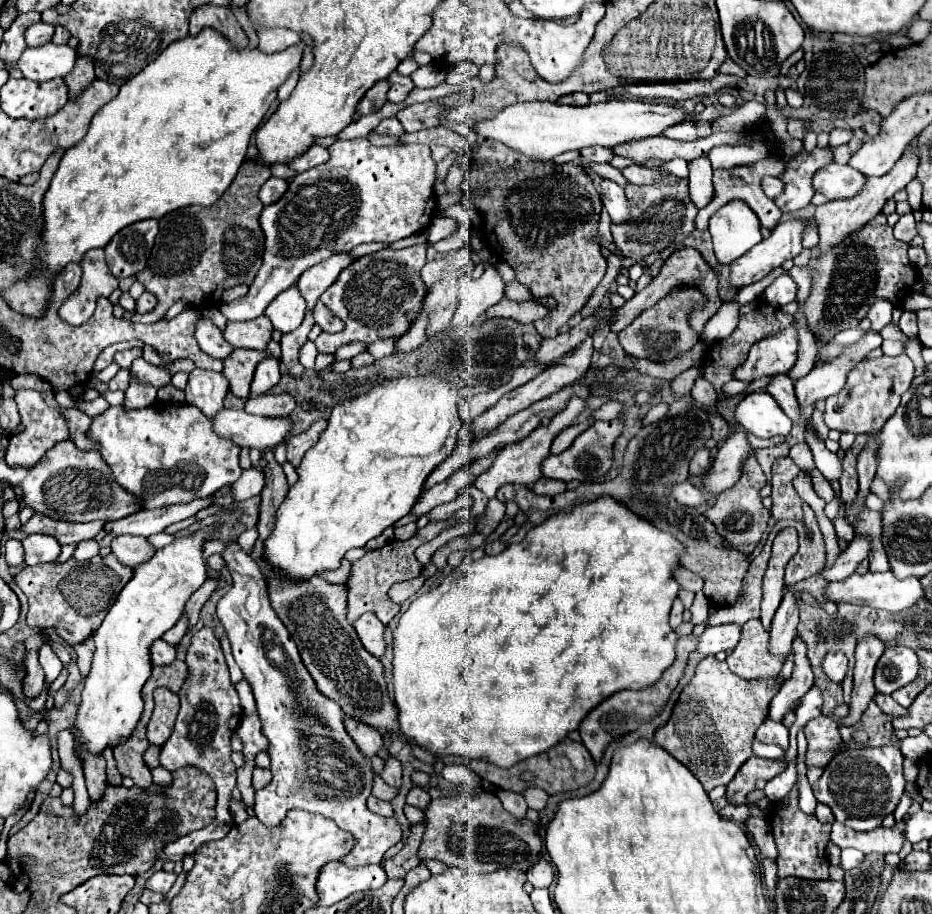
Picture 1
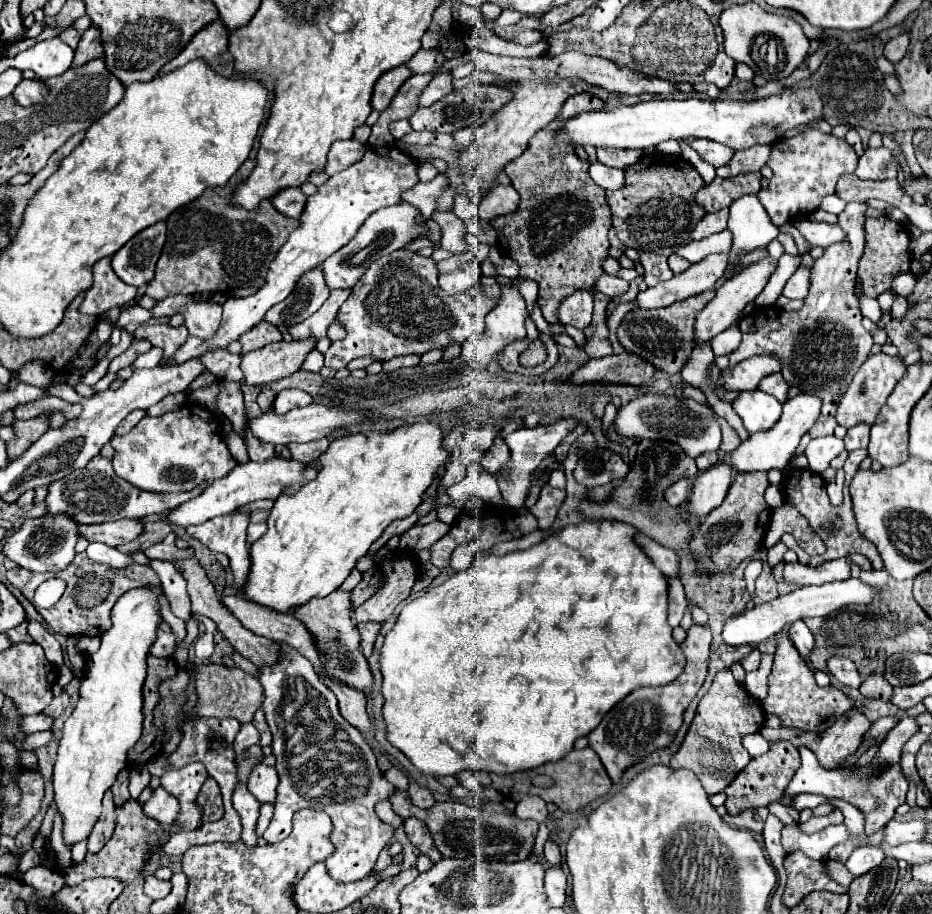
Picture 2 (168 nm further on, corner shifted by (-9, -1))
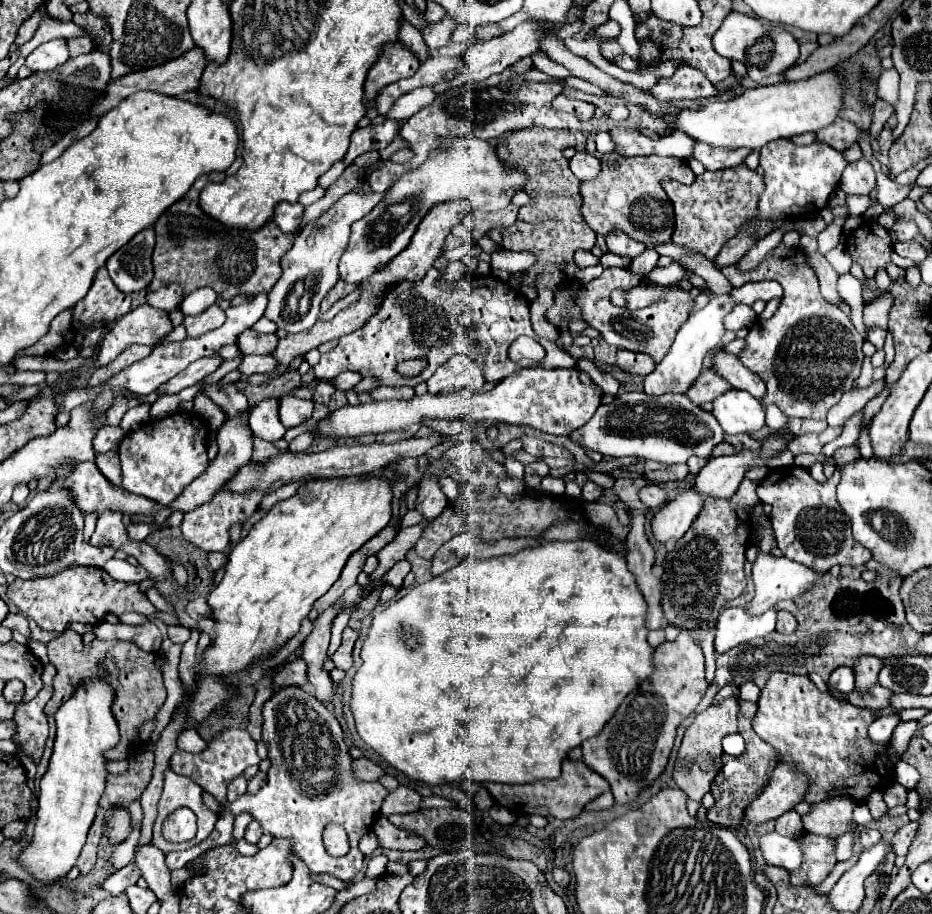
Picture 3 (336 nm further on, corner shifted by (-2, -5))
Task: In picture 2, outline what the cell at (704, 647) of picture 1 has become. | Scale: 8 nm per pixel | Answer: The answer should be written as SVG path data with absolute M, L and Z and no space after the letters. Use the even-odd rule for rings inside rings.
M849 578L843 582L829 582L823 586L797 588L785 596L777 596L771 602L753 606L749 610L743 610L737 616L727 618L725 626L723 626L723 638L725 638L725 644L731 644L731 646L741 646L741 644L751 644L751 642L759 644L763 640L775 638L777 634L783 632L785 626L789 626L795 620L827 616L833 610L839 610L841 606L847 606L847 604L867 604L867 602L871 602L873 592L875 592L875 588L863 584L859 578Z

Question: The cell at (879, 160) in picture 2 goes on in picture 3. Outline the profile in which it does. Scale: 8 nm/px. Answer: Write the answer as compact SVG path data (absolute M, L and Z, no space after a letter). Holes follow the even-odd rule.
M866 158L848 164L840 180L840 188L846 194L870 194L874 186L876 186L876 170Z

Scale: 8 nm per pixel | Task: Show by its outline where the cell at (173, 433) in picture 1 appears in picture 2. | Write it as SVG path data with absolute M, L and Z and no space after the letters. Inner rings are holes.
M201 406L179 408L159 418L143 418L131 432L111 438L111 446L115 448L115 456L113 456L115 474L127 480L129 484L141 490L149 490L149 492L185 492L185 490L193 490L203 480L213 482L215 478L223 478L227 470L235 468L237 462L227 450L219 428L221 428L219 418L211 410L207 412Z

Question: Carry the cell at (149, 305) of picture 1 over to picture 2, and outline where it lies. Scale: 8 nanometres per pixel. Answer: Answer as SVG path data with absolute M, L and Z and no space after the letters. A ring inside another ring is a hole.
M171 296L161 300L153 308L153 314L155 318L171 318L173 314L181 314L191 336L213 338L221 322L221 304L195 302L191 296Z

